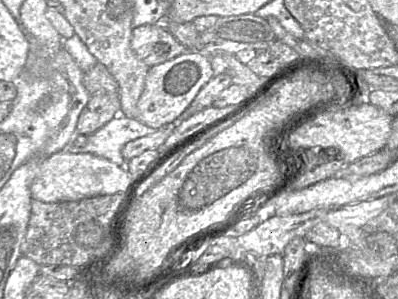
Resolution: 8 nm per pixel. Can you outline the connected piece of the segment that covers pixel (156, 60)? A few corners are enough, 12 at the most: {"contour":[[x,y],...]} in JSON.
{"contour":[[161,25],[132,31],[149,68],[187,52]]}

